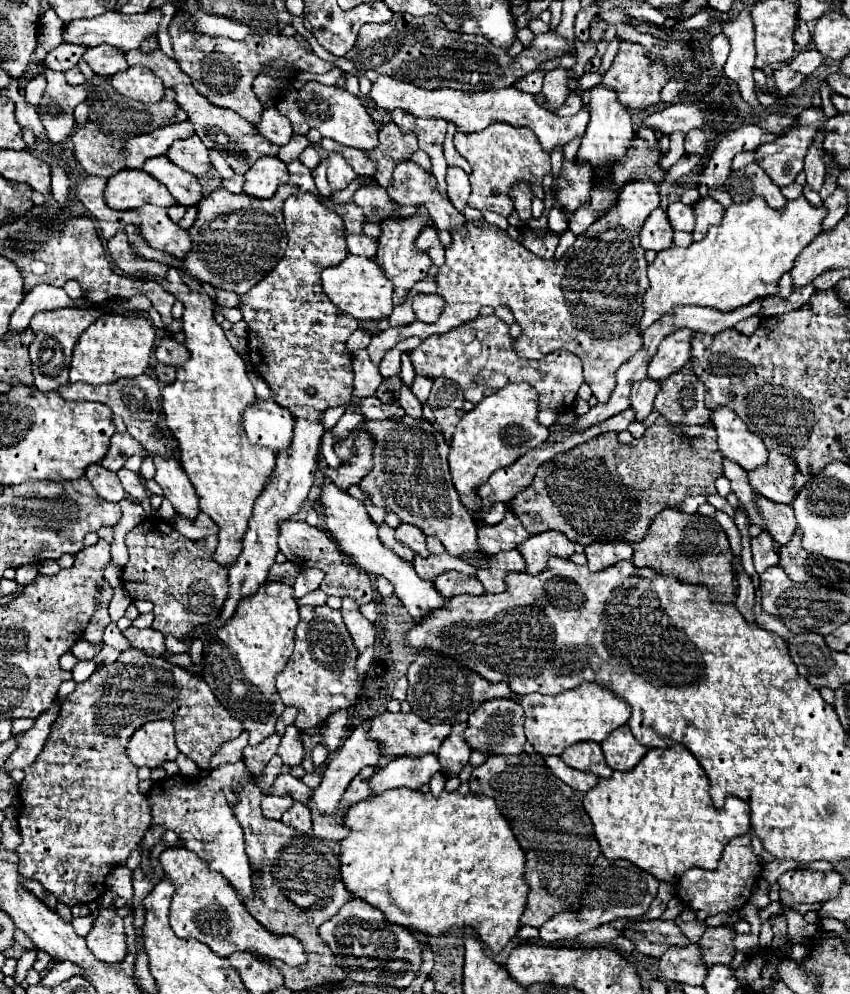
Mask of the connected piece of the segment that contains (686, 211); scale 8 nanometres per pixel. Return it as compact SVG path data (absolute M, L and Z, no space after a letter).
M682 202L668 206L668 218L674 230L682 232L694 232L694 212L692 206L686 206Z

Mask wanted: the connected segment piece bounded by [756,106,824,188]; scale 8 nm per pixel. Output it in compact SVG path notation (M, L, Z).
M822 106L810 110L816 110L816 118L812 118L808 112L800 112L800 128L796 128L796 132L788 132L788 136L780 136L772 144L764 144L756 150L756 162L780 188L792 184L798 172L804 168L804 156L816 136L812 122L816 122L816 128L822 126Z

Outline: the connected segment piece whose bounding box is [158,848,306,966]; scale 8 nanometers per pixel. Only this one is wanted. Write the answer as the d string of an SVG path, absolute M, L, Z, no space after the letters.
M170 848L170 850L164 850L158 856L158 860L164 868L164 874L176 886L172 906L170 906L170 926L172 926L172 930L178 938L196 938L202 944L210 946L214 954L224 956L224 958L234 954L234 952L256 952L256 954L262 954L262 956L272 958L272 960L282 960L288 966L300 966L300 964L306 962L304 946L296 938L292 938L292 936L272 936L266 928L260 928L260 924L250 916L250 912L244 908L244 904L236 898L236 892L230 886L230 882L224 880L224 876L220 876L218 872L210 870L208 864L204 864L204 860L200 860L196 854L192 854L186 848Z

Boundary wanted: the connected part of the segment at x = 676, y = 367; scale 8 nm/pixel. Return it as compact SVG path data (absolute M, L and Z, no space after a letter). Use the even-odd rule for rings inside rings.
M676 330L672 336L664 338L658 352L648 364L648 378L662 382L674 372L680 372L690 360L690 340L692 330Z

